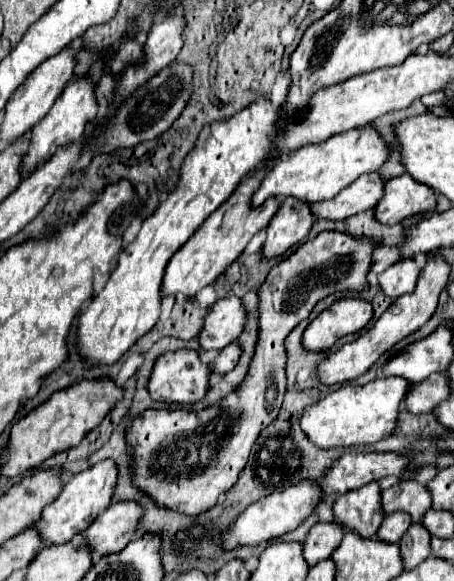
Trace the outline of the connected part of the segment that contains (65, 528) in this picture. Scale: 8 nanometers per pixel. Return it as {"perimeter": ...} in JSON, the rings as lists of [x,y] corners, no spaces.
{"perimeter":[[[111,458],[97,462],[95,466],[73,476],[63,486],[63,490],[55,498],[55,502],[51,502],[51,506],[47,506],[47,510],[43,510],[41,520],[37,522],[41,538],[47,542],[63,544],[63,542],[69,542],[75,534],[85,532],[91,526],[91,522],[99,516],[99,512],[103,512],[111,504],[117,480],[119,480],[119,468]]]}

